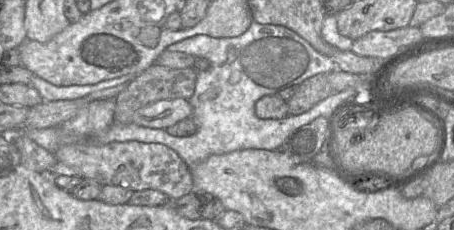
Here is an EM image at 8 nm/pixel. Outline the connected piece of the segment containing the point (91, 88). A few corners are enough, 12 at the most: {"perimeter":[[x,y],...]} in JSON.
{"perimeter":[[127,74],[92,85],[56,86],[37,76],[30,86],[47,102],[74,100],[132,82]]}

